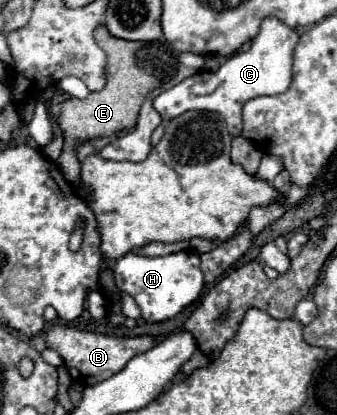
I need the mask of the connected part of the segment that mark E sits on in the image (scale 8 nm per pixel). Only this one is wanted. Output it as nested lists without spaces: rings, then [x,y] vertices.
[[[104,26],[94,32],[96,44],[106,52],[108,82],[102,92],[90,92],[86,100],[68,100],[50,106],[50,116],[58,122],[64,138],[102,138],[136,126],[136,116],[146,96],[168,84],[176,76],[178,52],[168,42],[130,42],[108,34]]]

